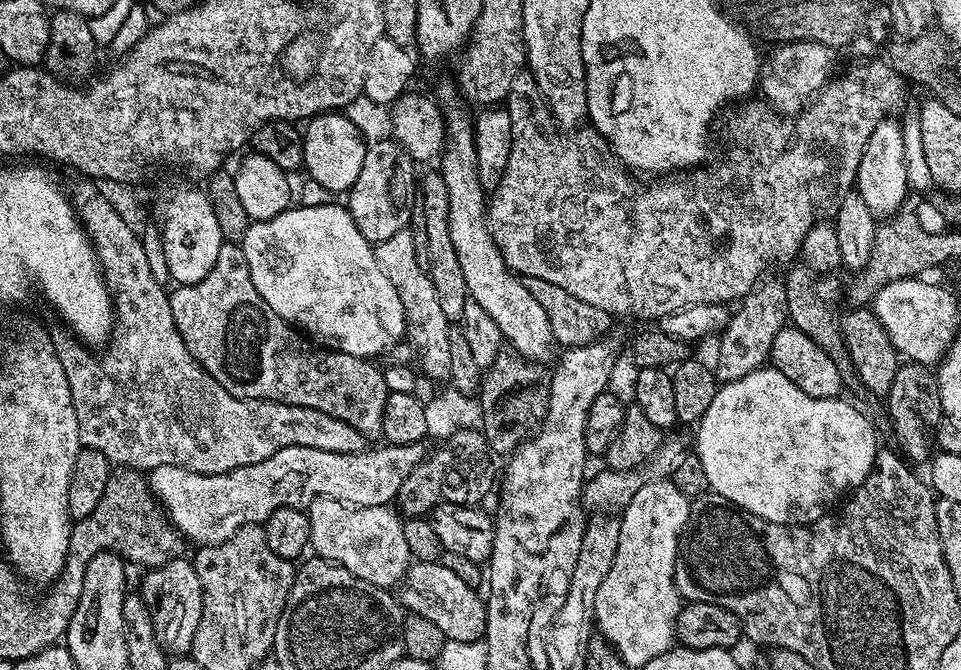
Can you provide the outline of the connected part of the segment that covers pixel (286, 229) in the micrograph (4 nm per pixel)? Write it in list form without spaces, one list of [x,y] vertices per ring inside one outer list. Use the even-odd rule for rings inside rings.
[[[343,203],[290,206],[274,218],[249,223],[242,237],[242,247],[260,291],[278,312],[299,320],[301,333],[334,346],[338,352],[363,358],[377,358],[400,339],[405,339],[402,298],[398,298],[398,290],[376,261],[373,245],[362,236]]]

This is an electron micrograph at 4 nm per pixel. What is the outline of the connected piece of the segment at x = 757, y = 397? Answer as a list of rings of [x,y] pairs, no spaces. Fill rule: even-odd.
[[[761,366],[755,372],[746,374],[745,377],[731,381],[729,384],[721,383],[714,394],[714,402],[710,402],[710,407],[706,409],[704,417],[699,420],[696,430],[694,454],[706,470],[706,482],[709,489],[717,492],[722,498],[726,498],[734,507],[775,524],[811,525],[825,515],[824,507],[827,504],[834,503],[847,488],[856,488],[864,479],[867,481],[874,472],[872,463],[876,460],[876,432],[872,429],[871,422],[854,405],[847,404],[844,398],[835,396],[816,398],[806,394],[806,390],[798,390],[798,386],[794,386],[794,382],[790,382],[790,378],[786,378],[786,374],[782,374],[771,366]]]

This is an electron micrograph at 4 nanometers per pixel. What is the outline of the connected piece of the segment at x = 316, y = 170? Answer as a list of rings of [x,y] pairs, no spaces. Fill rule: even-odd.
[[[329,110],[313,115],[313,120],[307,121],[308,129],[303,129],[304,141],[303,167],[308,168],[307,175],[317,180],[327,190],[337,194],[344,194],[355,184],[362,171],[363,160],[369,145],[357,130],[354,122],[345,114],[336,110]]]

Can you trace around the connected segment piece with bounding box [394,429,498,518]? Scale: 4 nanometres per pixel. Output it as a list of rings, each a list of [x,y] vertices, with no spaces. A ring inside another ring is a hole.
[[[459,429],[453,433],[452,444],[456,450],[450,448],[442,448],[432,453],[421,462],[418,467],[406,478],[406,482],[402,482],[402,486],[398,490],[394,504],[398,509],[399,515],[404,518],[424,518],[431,513],[437,504],[447,501],[453,504],[470,504],[473,506],[481,503],[480,499],[495,487],[494,476],[498,474],[494,468],[493,453],[489,447],[487,437],[479,429]]]

